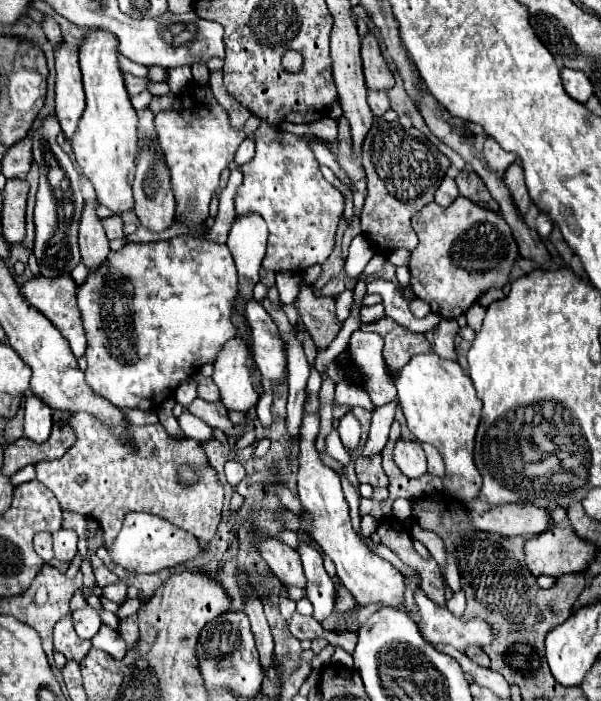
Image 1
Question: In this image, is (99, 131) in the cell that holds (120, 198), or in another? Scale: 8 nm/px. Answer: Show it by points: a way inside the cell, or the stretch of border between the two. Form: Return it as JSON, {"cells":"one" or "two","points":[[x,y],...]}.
{"cells":"one","points":[[107,165]]}

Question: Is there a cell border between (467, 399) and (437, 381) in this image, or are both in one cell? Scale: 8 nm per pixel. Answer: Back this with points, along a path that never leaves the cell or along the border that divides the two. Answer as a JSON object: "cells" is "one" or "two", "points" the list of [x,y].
{"cells":"one","points":[[452,388]]}

